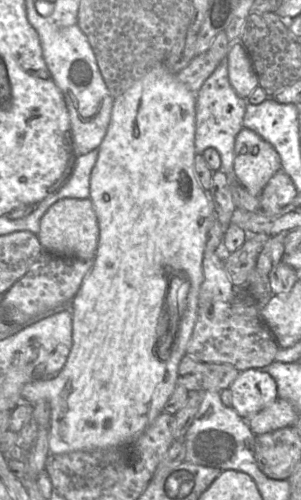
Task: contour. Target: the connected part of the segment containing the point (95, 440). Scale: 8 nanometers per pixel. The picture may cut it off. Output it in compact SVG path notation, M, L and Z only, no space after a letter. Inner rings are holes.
M160 63L150 69L143 77L137 80L128 90L126 90L122 95L114 99L111 120L108 126L107 133L104 137L102 144L99 147L99 155L97 158L97 162L93 168L91 174L90 181L90 200L92 201L97 216L99 220L100 227L100 236L99 236L99 245L97 249L97 253L95 258L92 261L92 267L85 277L82 285L74 296L74 298L69 303L69 309L72 314L72 348L69 353L68 359L63 367L63 369L53 378L51 379L41 379L32 381L23 386L21 390L22 402L34 405L39 400L46 400L49 402L51 406L51 418L49 424L49 452L50 454L61 454L73 451L94 451L100 449L106 449L109 447L117 446L123 444L130 440L133 437L138 436L142 433L148 425L161 413L163 412L164 406L169 400L170 396L175 390L177 385L177 377L178 377L178 369L179 364L185 354L187 354L187 346L191 339L191 335L197 320L198 316L198 307L199 307L199 294L201 285L203 282L203 270L202 270L202 260L205 252L205 245L207 240L207 232L211 226L212 220L214 218L214 203L211 200L208 191L205 191L197 177L196 171L194 167L194 158L195 158L195 116L196 116L196 93L189 90L182 82L177 78L177 74L173 74L170 72L164 63ZM170 278L173 280L174 284L172 285L171 290L176 290L179 292L178 297L178 313L169 314L167 311L167 291L170 287Z

